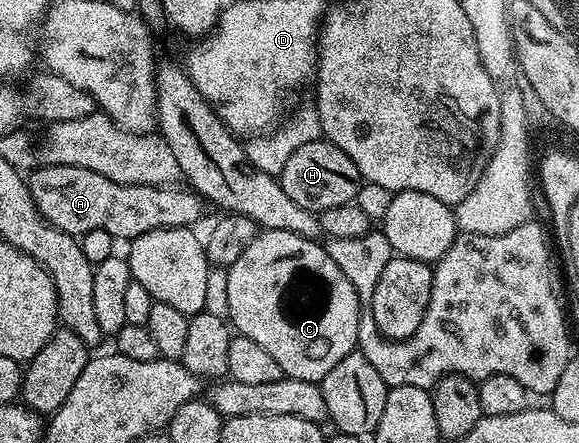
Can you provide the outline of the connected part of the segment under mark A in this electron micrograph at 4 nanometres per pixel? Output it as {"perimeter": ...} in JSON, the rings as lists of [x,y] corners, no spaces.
{"perimeter":[[[68,164],[39,166],[32,176],[26,177],[26,182],[39,213],[57,230],[65,230],[65,234],[76,238],[83,238],[86,232],[108,232],[130,242],[149,230],[191,228],[205,209],[199,193],[187,186],[118,184],[93,174],[93,170]]]}

